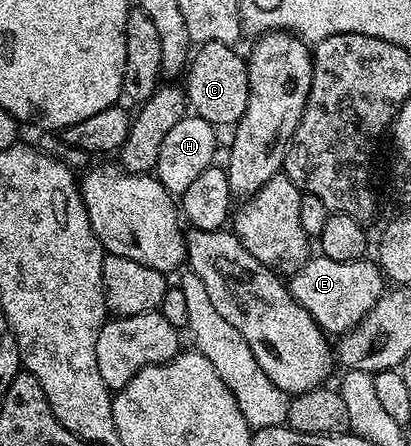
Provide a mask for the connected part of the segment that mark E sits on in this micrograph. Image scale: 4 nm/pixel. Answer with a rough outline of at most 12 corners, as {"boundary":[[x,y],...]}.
{"boundary":[[314,254],[289,277],[323,332],[353,332],[384,291],[370,258]]}

